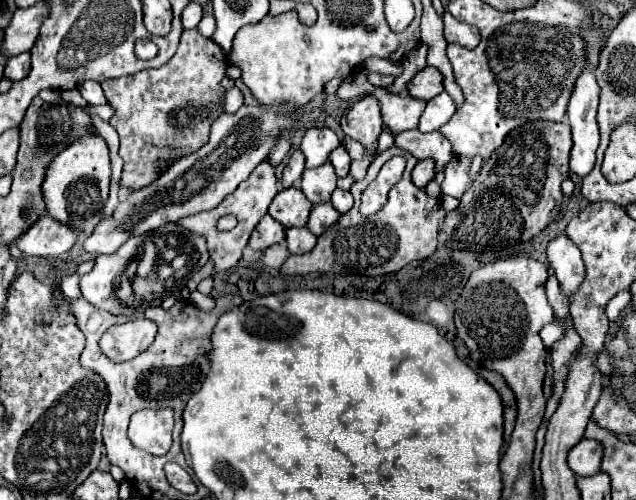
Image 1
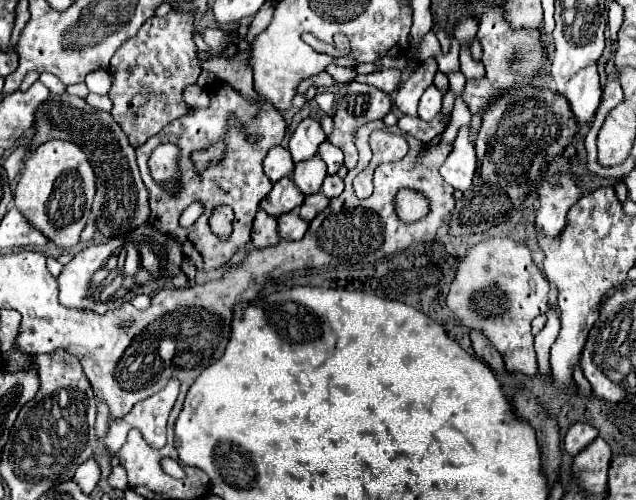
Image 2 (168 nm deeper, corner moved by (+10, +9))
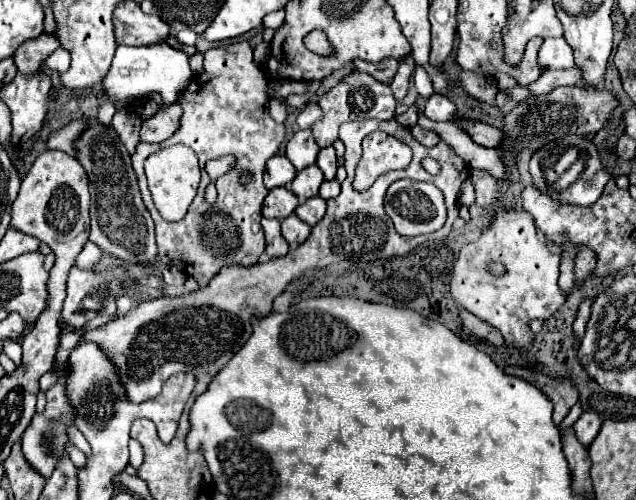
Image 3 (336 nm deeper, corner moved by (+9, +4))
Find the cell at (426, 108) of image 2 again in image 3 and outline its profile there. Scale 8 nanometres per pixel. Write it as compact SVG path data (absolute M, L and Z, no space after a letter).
M433 93L427 103L423 113L431 119L431 121L449 121L449 117L455 113L455 105L441 93Z

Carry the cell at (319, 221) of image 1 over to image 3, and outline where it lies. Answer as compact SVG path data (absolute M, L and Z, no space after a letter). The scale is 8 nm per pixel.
M313 197L313 199L307 199L305 203L301 203L301 205L295 209L295 215L297 215L301 221L305 221L305 223L309 223L309 225L313 227L313 225L317 225L317 223L323 219L325 207L327 207L327 201L325 201L323 197Z

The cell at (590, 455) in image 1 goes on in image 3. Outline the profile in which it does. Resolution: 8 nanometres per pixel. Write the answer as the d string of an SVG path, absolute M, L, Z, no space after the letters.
M583 413L583 415L575 421L573 429L575 429L575 435L577 435L579 443L585 445L585 447L589 447L591 441L597 437L599 429L601 429L601 419L599 419L599 415L595 415L595 413Z

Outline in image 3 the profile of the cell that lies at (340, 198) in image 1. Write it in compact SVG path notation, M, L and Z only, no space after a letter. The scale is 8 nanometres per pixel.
M333 179L333 181L323 181L319 195L321 195L323 199L333 199L333 197L339 195L339 191L341 191L341 185L339 185L337 179Z

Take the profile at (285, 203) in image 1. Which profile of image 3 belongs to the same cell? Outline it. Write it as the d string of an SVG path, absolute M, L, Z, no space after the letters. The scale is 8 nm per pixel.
M275 187L269 191L265 203L263 203L263 215L273 219L285 219L297 209L299 201L293 191L285 187Z

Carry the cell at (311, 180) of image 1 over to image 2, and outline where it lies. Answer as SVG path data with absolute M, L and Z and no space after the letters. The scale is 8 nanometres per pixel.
M314 156L310 160L296 164L292 180L304 196L310 196L310 194L320 192L324 176L326 176L326 164L322 162L320 156Z

